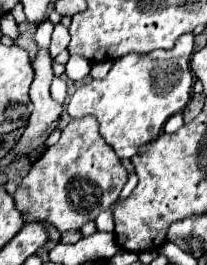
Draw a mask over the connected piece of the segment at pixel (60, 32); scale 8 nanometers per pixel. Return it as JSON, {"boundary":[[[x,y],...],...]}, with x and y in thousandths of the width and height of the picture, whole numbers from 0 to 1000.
{"boundary":[[[271,94],[246,132],[246,215],[275,215],[304,185],[324,185],[338,147],[329,106]]]}

